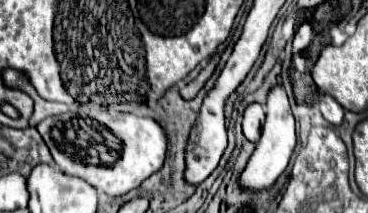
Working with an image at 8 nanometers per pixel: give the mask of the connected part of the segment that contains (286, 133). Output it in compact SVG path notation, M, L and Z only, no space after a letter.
M273 87L269 93L269 99L267 99L267 119L263 123L261 139L257 141L253 155L247 161L247 167L241 171L239 187L249 193L259 193L259 191L271 189L277 183L277 179L281 177L281 173L287 169L293 149L295 149L295 141L297 141L295 119L289 109L289 99L287 99L283 87Z

